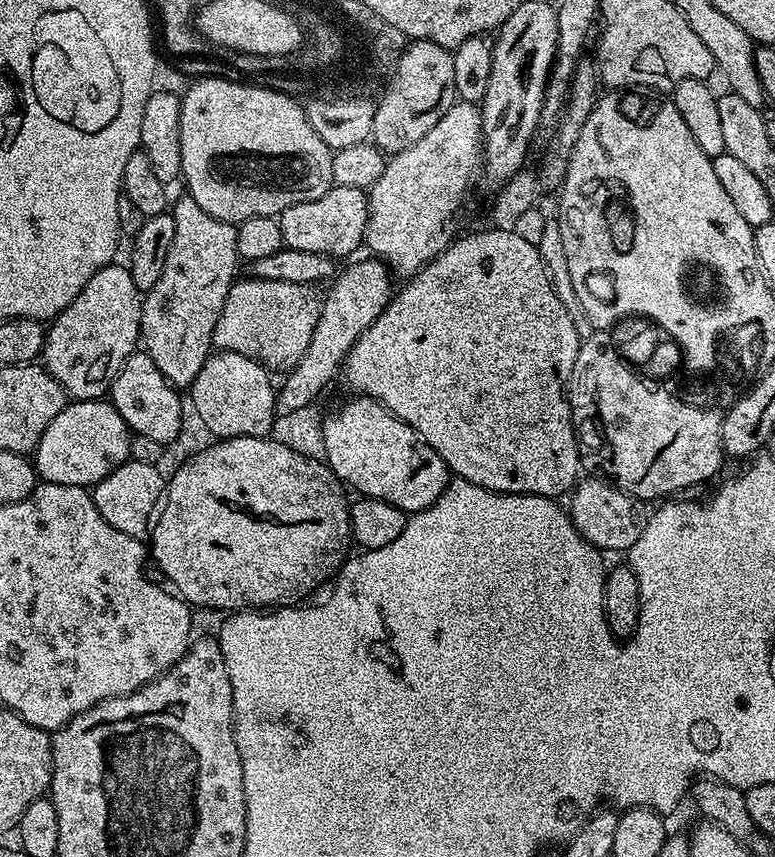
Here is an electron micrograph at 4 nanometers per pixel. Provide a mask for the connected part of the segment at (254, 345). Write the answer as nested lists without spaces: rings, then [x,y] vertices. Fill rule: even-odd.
[[[237,279],[228,292],[214,326],[212,343],[221,352],[237,352],[259,360],[265,368],[287,373],[306,354],[314,326],[320,317],[321,301],[306,284],[277,280]]]

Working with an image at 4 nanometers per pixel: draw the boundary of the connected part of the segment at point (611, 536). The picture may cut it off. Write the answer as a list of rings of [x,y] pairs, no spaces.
[[[607,479],[584,480],[573,487],[570,493],[572,505],[567,505],[566,511],[575,526],[576,531],[586,543],[597,550],[627,553],[638,542],[644,529],[644,520],[636,507],[636,497],[628,495],[621,488]]]

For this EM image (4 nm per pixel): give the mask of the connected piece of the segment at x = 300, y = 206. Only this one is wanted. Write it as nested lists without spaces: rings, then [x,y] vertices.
[[[341,184],[329,188],[322,198],[298,202],[278,217],[284,247],[308,250],[310,254],[326,254],[333,258],[351,257],[356,247],[364,244],[364,231],[368,221],[368,198],[365,189]]]

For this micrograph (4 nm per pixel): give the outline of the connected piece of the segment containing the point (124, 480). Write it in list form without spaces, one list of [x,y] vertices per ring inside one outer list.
[[[128,459],[125,464],[118,466],[102,482],[98,482],[92,489],[92,501],[98,506],[98,514],[114,526],[114,530],[122,530],[122,534],[130,534],[130,538],[144,540],[149,535],[154,523],[154,517],[161,507],[166,491],[166,476],[154,464],[138,462]]]

